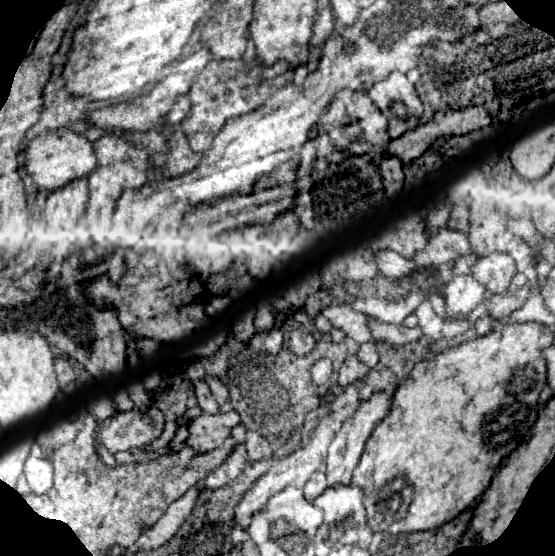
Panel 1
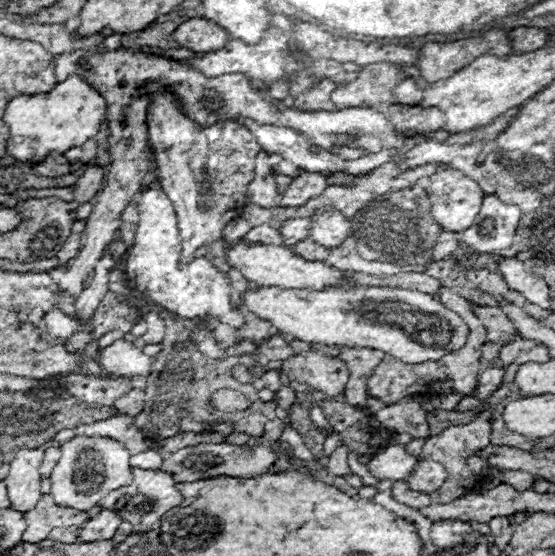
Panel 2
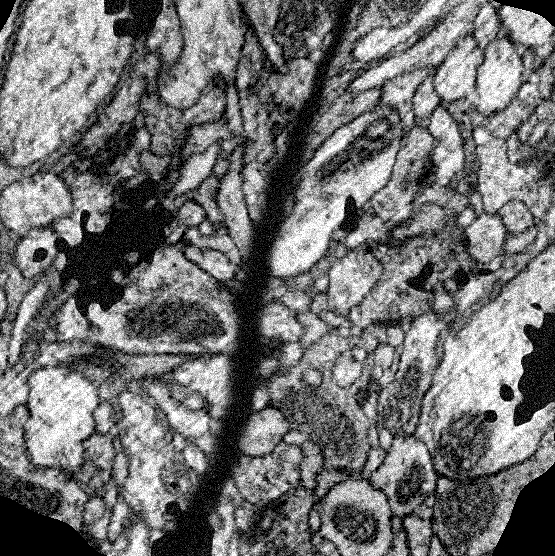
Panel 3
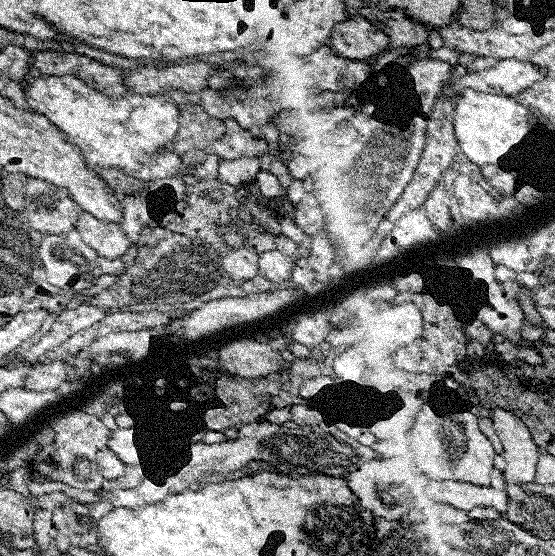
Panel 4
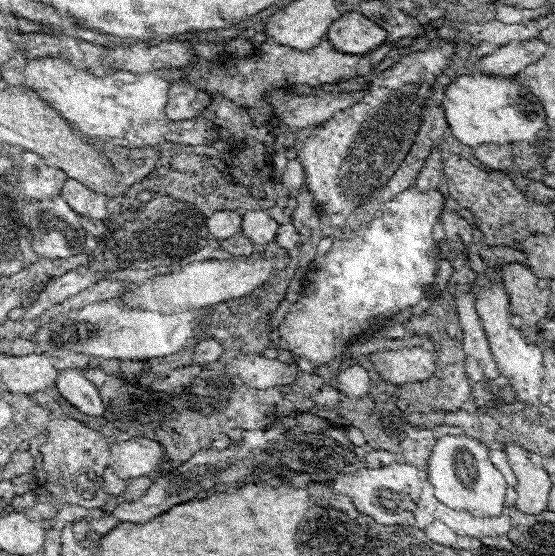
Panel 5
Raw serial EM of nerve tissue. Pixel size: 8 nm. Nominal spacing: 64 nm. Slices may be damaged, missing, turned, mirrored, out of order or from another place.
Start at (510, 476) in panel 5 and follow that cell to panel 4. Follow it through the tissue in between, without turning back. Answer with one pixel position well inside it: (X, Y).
(486, 426)

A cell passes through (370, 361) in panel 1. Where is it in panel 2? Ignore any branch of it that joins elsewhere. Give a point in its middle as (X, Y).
(273, 430)

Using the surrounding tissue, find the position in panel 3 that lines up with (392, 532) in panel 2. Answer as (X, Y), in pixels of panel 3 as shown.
(547, 276)

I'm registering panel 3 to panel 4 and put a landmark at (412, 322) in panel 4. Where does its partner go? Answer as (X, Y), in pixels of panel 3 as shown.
(256, 439)

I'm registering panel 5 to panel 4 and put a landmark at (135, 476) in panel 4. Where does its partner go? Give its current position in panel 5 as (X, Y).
(142, 489)

